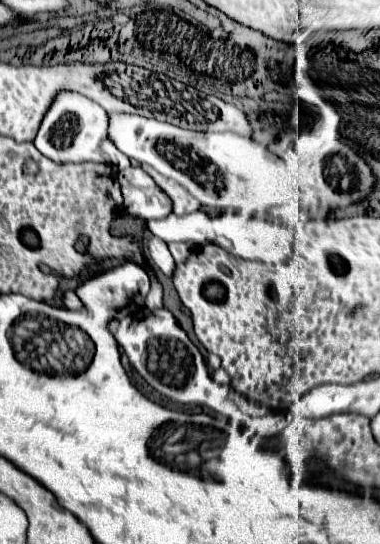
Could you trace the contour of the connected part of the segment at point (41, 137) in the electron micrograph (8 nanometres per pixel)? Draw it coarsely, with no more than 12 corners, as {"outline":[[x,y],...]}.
{"outline":[[60,91],[34,145],[44,157],[131,165],[108,139],[108,113]]}

